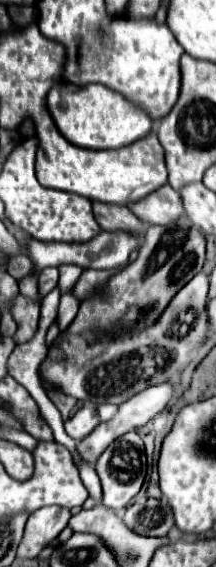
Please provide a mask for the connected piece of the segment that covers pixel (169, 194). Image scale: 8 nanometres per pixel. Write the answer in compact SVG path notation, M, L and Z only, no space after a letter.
M163 185L151 195L131 203L129 209L147 225L167 225L185 213L181 195L171 185Z

